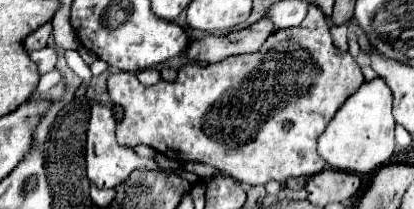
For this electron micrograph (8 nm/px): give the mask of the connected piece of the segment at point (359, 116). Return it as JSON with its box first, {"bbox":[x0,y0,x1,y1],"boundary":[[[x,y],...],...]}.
{"bbox":[317,78,395,174],"boundary":[[[383,78],[363,82],[359,90],[343,102],[323,134],[317,138],[317,150],[327,160],[327,164],[335,170],[355,174],[369,174],[381,168],[395,150],[395,120],[391,116],[391,104],[393,96]]]}

